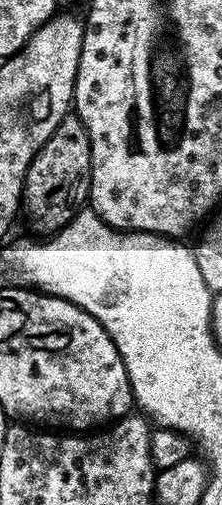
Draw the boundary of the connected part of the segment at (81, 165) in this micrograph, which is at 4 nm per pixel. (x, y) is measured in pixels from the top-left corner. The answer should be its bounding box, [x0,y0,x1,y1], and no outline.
[22,112,91,236]

